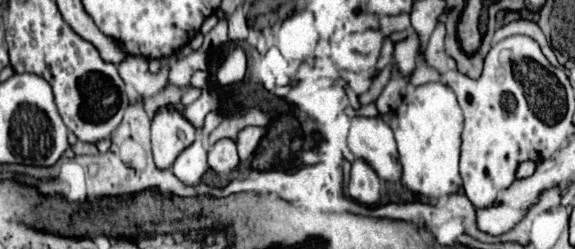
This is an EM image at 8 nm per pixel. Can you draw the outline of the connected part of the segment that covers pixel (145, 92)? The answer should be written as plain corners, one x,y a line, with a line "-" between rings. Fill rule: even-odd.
126,56
118,64
118,72
120,72
120,76
126,84
132,84
138,94
148,98
148,96
154,96
156,92
160,92
166,86
168,58
166,58
166,66
162,68
162,80
156,80
156,76
150,74
148,60
144,56

